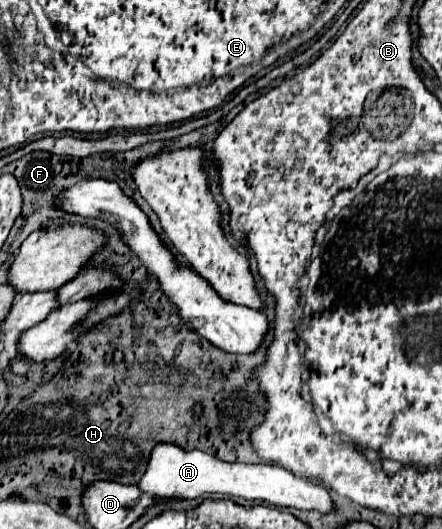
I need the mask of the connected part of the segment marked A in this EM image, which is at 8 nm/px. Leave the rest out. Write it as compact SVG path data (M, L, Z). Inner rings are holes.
M157 444L151 452L147 474L141 478L139 488L147 490L147 494L159 496L181 496L181 498L195 499L203 493L221 493L231 498L245 498L245 500L265 500L275 507L301 508L301 510L317 510L317 512L331 512L333 500L327 490L315 486L310 479L293 476L291 472L283 470L275 464L229 464L201 450L185 452L175 444Z

